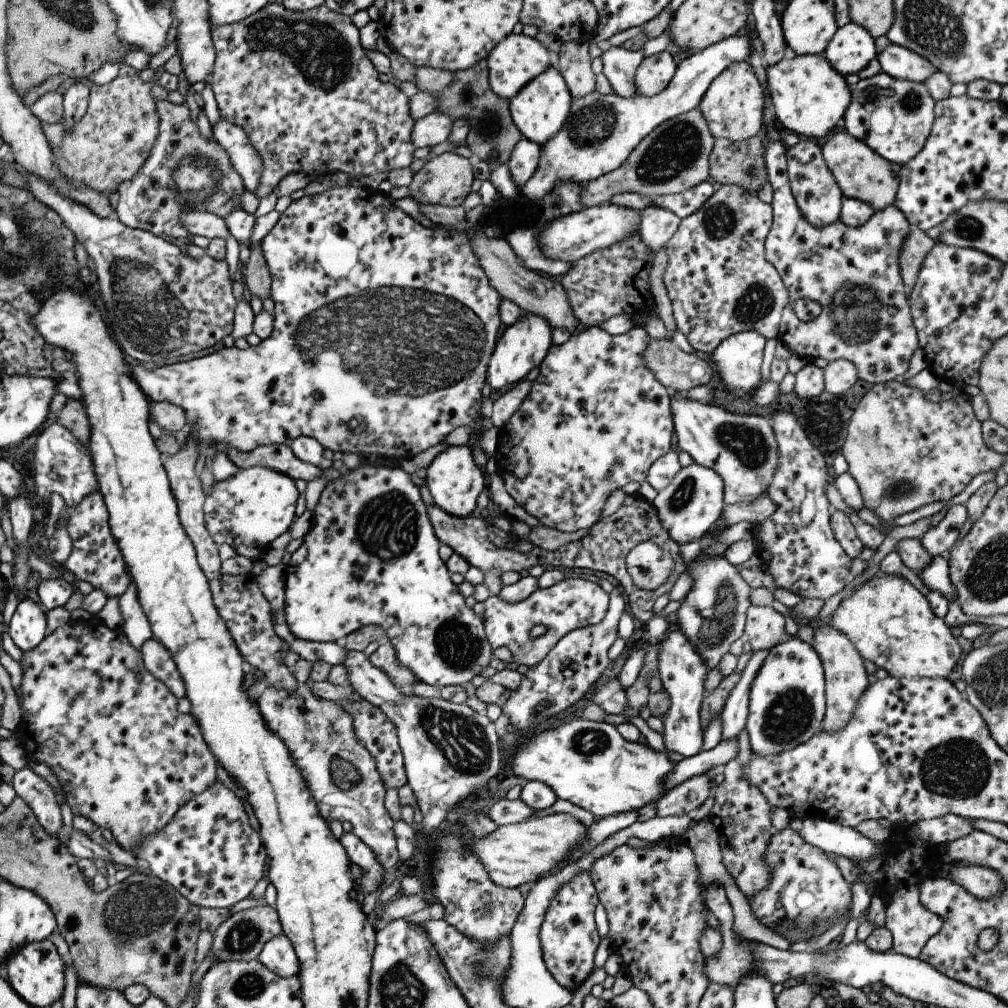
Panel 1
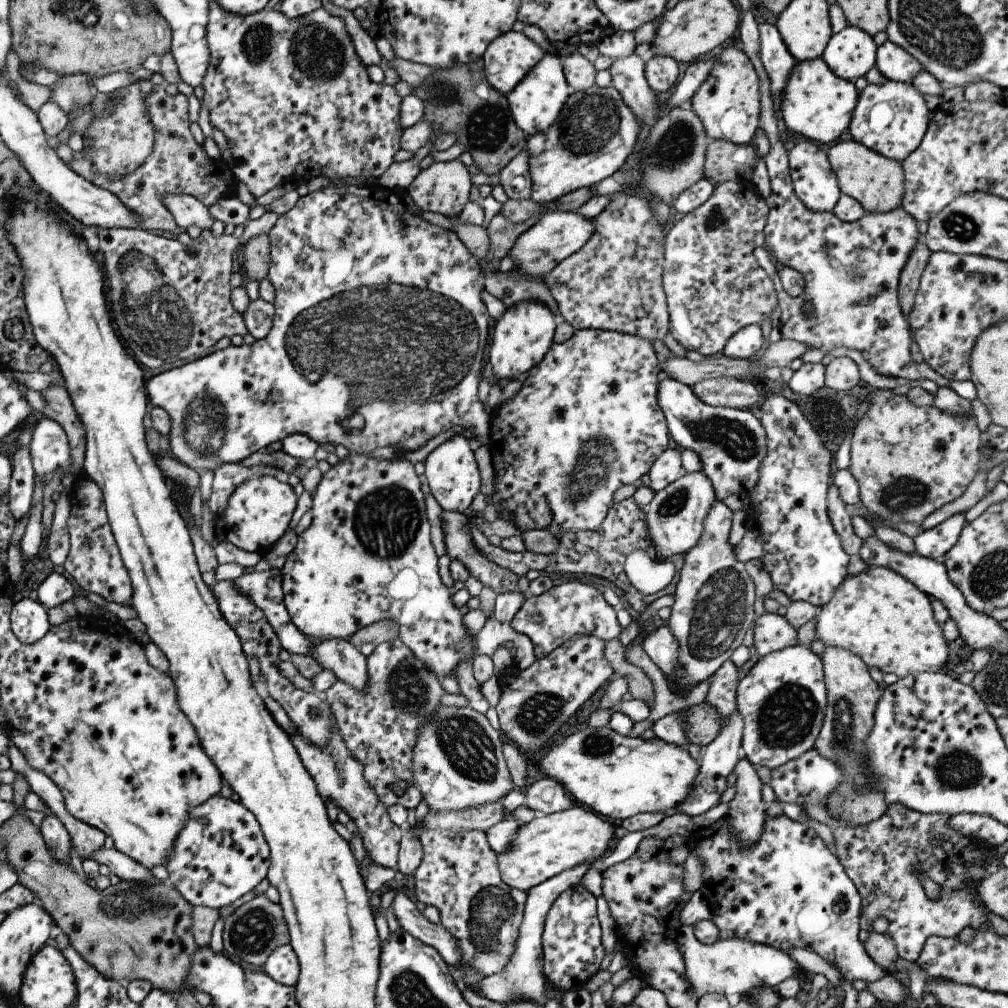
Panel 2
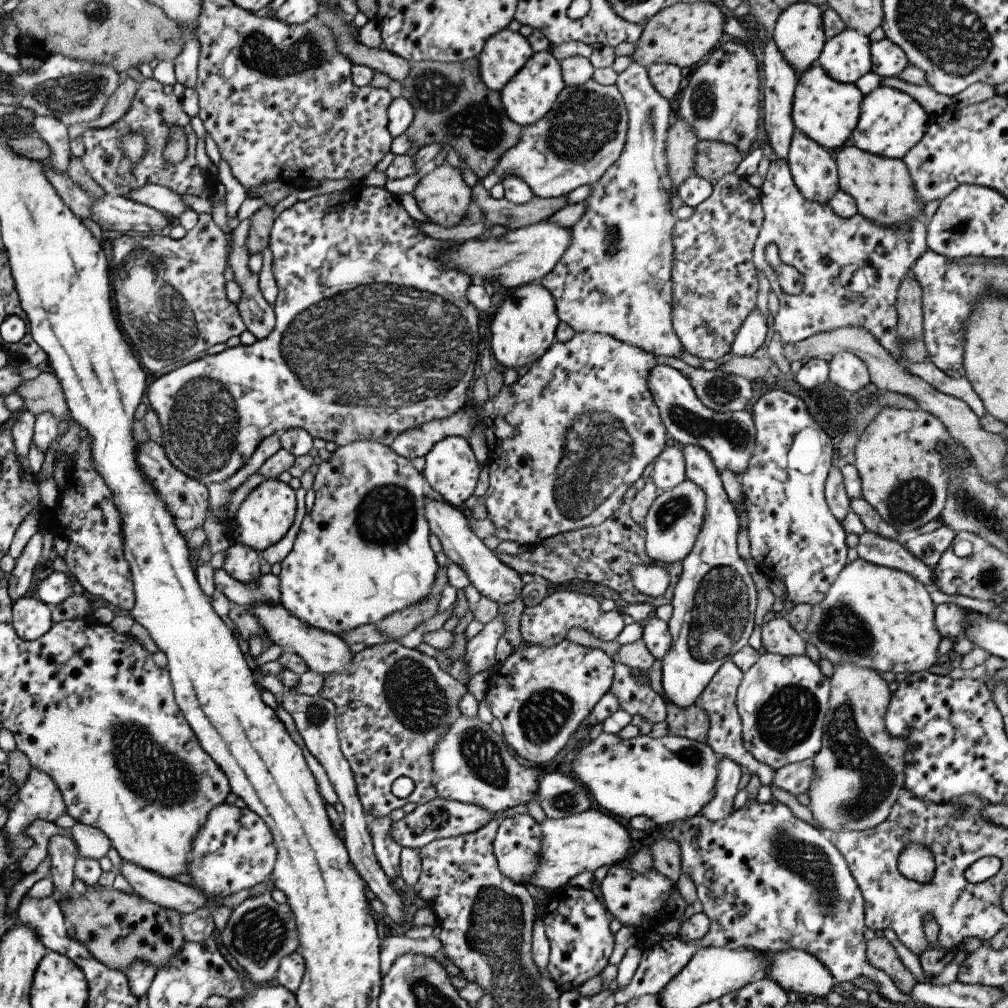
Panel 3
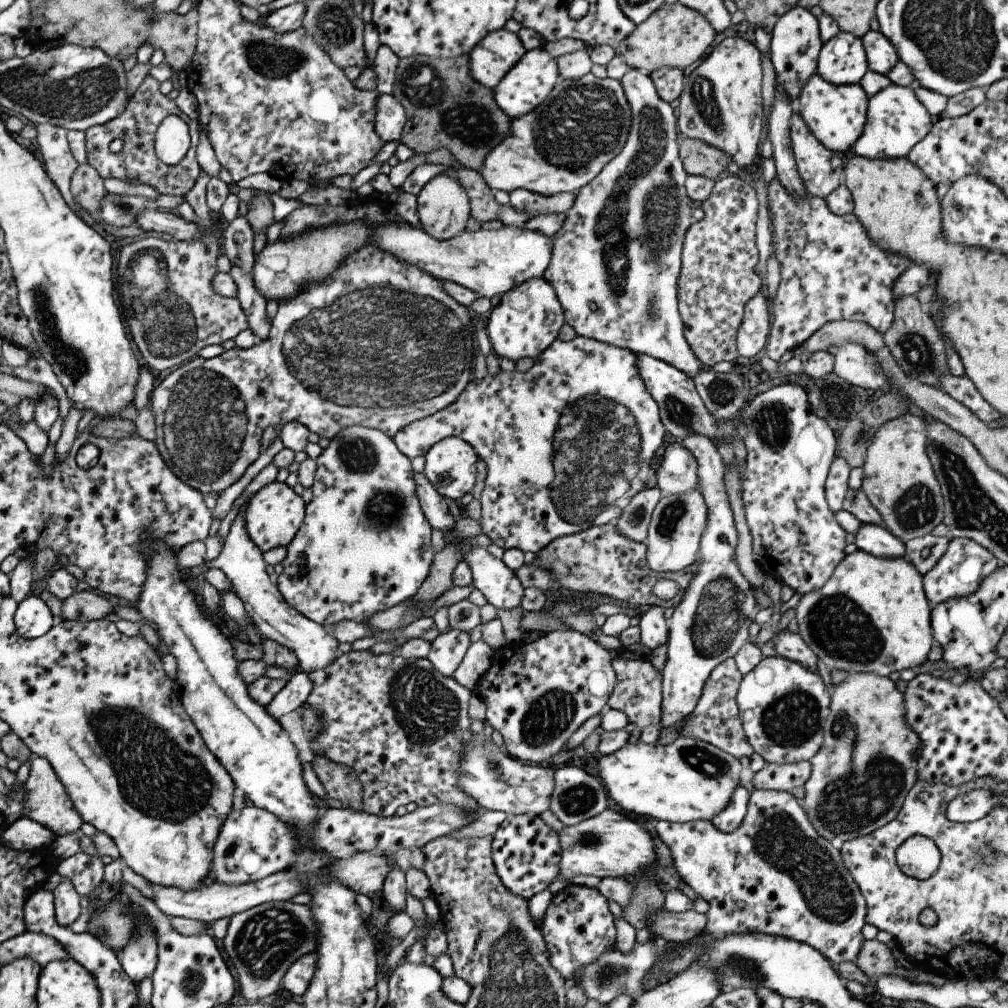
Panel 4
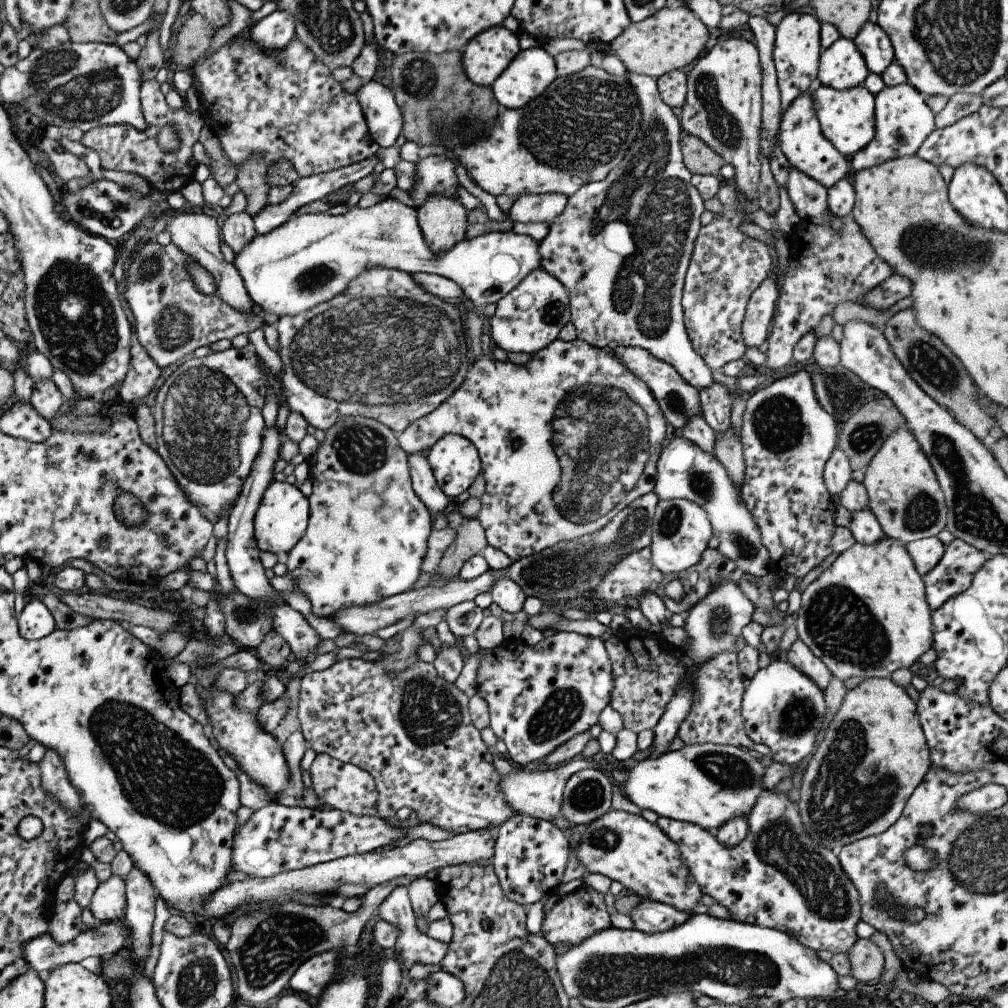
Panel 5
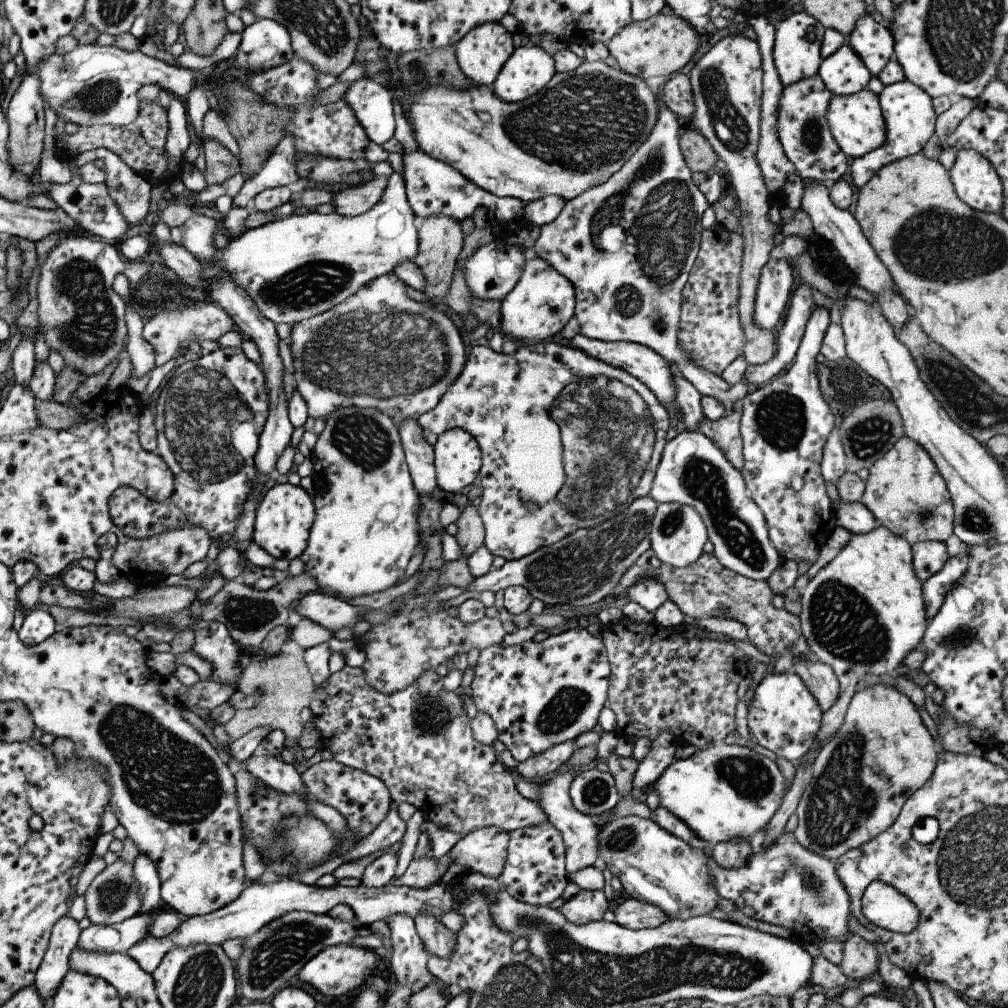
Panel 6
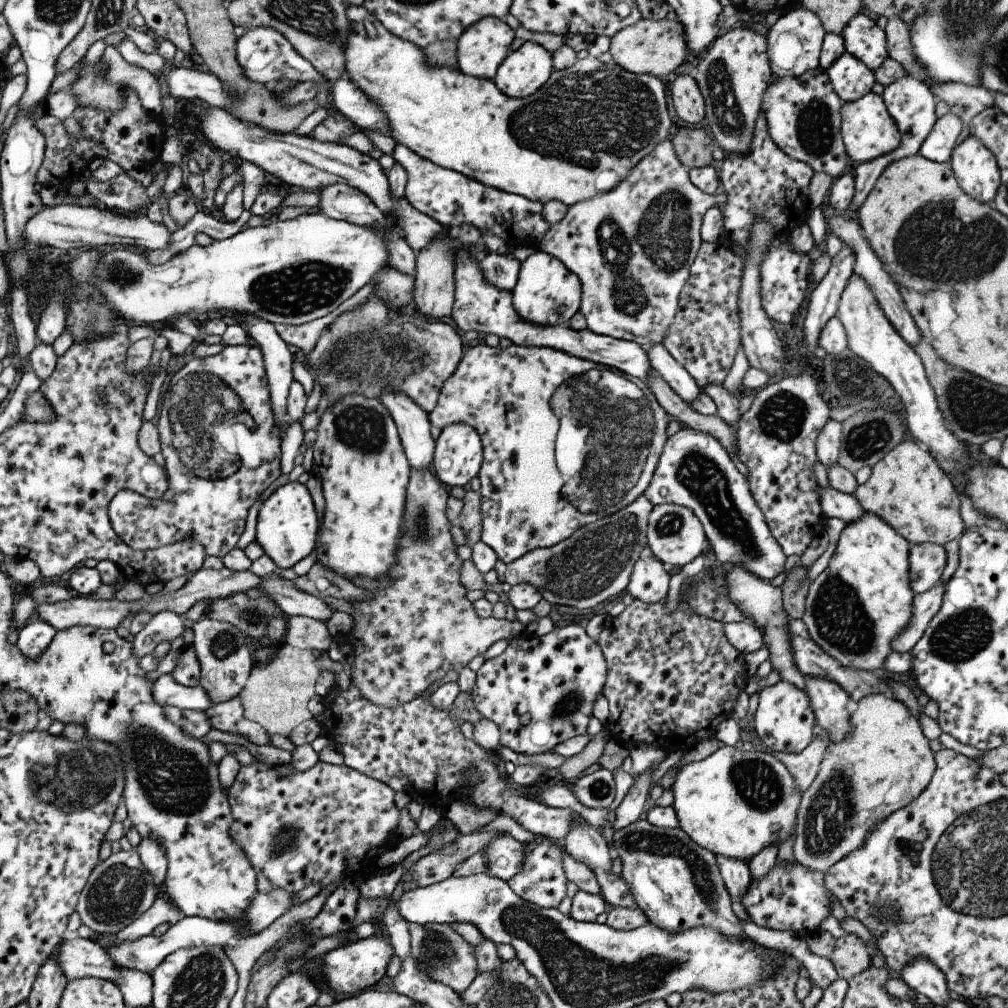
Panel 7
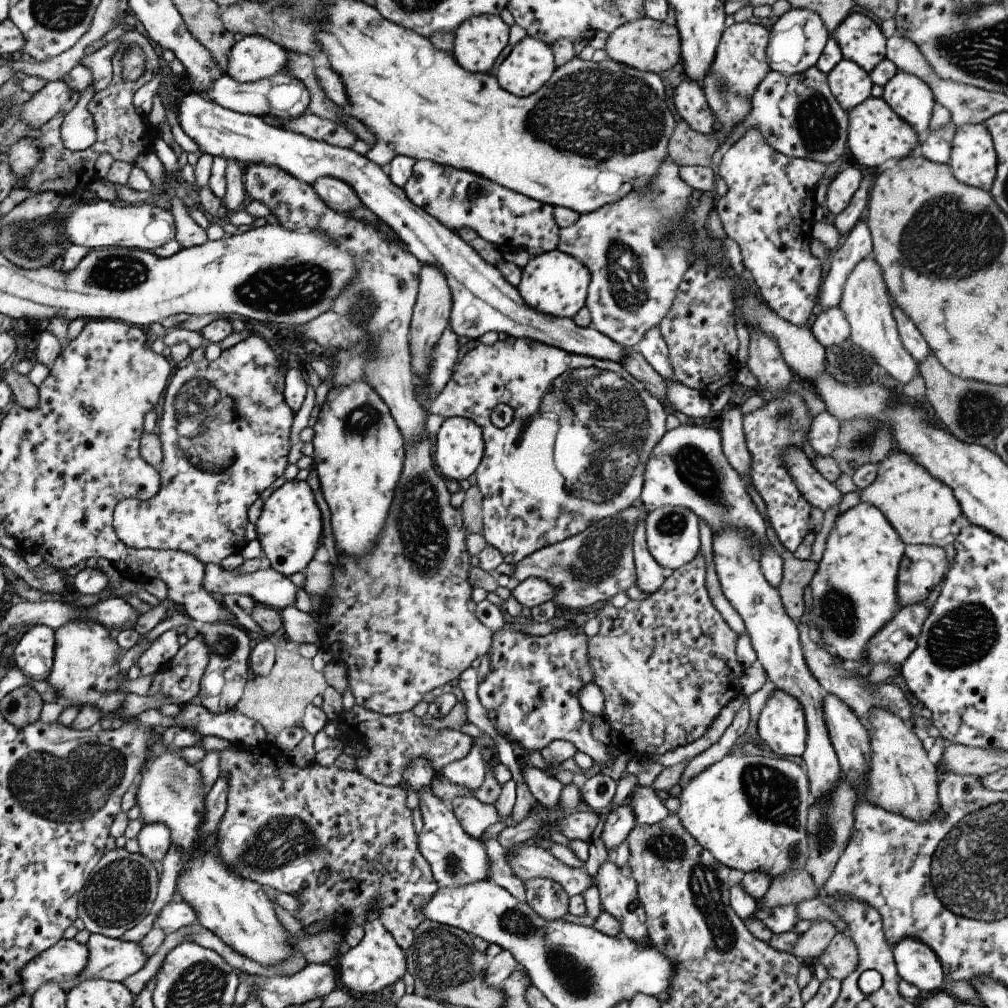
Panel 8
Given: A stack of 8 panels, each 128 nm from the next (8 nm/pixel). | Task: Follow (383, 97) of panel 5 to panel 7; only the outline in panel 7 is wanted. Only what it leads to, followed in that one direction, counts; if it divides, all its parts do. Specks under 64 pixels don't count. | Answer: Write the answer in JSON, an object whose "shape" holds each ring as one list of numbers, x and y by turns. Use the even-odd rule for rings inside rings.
{"shape":[[343,77,332,82,330,98,342,116,352,121,360,130,368,129,389,135,385,115,361,89,356,87,350,79]]}

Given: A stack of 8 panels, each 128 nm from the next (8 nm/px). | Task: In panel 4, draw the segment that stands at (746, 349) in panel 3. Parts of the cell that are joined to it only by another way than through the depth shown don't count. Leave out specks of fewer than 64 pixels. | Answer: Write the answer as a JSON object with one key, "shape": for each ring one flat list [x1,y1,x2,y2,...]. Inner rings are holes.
{"shape":[[761,291,746,304,742,325,736,334,736,350,739,356,752,358,766,346,771,332,767,295]]}

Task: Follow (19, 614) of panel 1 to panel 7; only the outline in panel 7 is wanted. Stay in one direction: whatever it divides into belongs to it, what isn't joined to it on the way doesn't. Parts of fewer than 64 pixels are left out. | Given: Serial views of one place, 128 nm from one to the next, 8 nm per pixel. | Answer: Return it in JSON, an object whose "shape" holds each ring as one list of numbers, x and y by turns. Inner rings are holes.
{"shape":[[42,619,30,622,18,630,18,650,30,660,36,660,52,642,56,629]]}

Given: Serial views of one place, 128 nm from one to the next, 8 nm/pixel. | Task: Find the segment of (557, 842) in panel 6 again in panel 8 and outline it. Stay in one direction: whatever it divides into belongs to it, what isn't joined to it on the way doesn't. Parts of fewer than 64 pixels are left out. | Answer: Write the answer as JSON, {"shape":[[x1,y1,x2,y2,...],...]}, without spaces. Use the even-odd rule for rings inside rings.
{"shape":[[548,878,524,881,525,902,545,920,560,920,569,913,568,894,564,888]]}

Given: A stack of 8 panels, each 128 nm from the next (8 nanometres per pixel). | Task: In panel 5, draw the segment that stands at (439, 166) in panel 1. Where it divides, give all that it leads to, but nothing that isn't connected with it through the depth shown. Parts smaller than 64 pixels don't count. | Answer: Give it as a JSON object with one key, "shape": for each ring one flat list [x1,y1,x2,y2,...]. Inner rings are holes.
{"shape":[[432,195,417,208,421,234,428,248,436,255,446,254,465,237,468,211,458,199]]}

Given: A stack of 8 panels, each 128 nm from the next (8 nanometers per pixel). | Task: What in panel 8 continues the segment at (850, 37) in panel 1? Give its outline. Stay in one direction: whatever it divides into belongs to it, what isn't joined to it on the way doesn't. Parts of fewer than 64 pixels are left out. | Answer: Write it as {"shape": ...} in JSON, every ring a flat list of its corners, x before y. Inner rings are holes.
{"shape":[[840,60,827,76,832,95,846,113,871,98,874,85,870,73,858,64]]}

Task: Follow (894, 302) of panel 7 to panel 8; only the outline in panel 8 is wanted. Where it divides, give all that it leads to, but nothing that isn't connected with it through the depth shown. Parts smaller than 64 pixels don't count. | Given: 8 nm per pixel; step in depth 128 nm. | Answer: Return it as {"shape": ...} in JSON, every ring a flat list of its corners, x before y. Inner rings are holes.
{"shape":[[892,302,892,314,894,320,896,320,896,326,900,334,900,339,904,350,920,363,930,352,926,340,921,336,921,333,918,331,916,324,902,312,902,308]]}

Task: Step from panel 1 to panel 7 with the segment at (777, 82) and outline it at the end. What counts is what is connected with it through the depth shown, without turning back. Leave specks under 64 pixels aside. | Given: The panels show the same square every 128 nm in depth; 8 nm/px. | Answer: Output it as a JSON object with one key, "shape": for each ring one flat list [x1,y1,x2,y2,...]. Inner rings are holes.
{"shape":[[870,91,858,100,843,103,841,108,841,133,846,152,856,162,868,162,896,150,901,143,897,124,888,112,882,95]]}

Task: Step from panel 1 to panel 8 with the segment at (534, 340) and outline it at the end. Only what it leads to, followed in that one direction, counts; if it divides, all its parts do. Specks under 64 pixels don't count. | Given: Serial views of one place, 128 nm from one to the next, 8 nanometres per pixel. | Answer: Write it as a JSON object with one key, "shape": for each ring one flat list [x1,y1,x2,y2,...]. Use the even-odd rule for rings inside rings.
{"shape":[[555,249,540,256,532,256,528,264,521,269,521,282,517,290,520,298,530,308,550,318,573,318,576,312,586,305,590,270,580,260,574,260,570,254]]}

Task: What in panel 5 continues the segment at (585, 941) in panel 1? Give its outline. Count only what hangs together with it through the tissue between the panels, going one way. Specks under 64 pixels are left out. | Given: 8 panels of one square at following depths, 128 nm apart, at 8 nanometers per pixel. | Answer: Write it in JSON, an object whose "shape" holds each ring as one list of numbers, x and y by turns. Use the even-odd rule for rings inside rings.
{"shape":[[583,885,576,892,561,896,554,908,544,917,541,934,552,946,558,943,575,945,593,932,612,927,610,915,604,903,604,895]]}

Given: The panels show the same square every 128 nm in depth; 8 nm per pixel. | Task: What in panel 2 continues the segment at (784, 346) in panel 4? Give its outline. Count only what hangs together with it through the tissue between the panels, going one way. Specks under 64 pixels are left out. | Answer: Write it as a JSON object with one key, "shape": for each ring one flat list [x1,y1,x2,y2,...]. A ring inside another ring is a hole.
{"shape":[[750,12,742,13,742,20,740,20,741,26,738,28,738,32,736,36,738,37,738,46,742,49,742,52,748,56,748,60,752,62,752,66,759,78,759,94,760,94,760,106,761,112,759,117,760,128,765,132,769,142,770,142,770,150,768,154,763,158,766,163,766,167,768,168,768,175,770,176,770,188,772,192,770,192,770,196,765,200,766,204,768,204,769,214,768,220,766,222,766,228,764,228,765,235,765,243,760,246,754,248,752,250,754,256,756,256,756,260,758,260,758,265,772,278,772,282,774,282,774,288,776,288,776,292,778,292,778,303,781,310,780,316,780,331,782,332,782,339,794,340,796,342,800,342,802,344,807,344,809,349,820,349,824,352,830,353,832,350,836,348,840,348,844,346,844,348,858,350,862,353,863,358,868,362,868,364,878,373,879,375,885,377,901,377,908,381,916,381,918,379,930,379,930,386,934,386,934,384,939,381,938,377,935,377,930,371,929,366,926,364,916,364,910,355,910,346,912,346,912,337,913,332,911,330,911,325,909,324,909,320,906,320,906,316,904,316,904,312,902,312,902,308,900,308,900,302,898,302,898,288,899,288,899,277,904,269,904,264,906,264,906,260,910,258,910,254,912,254,912,250,916,248,916,244,923,239,920,232,918,232,918,224,906,210,903,210,902,207,896,208,891,212,886,213,866,213,862,216,862,219,856,220,854,222,842,222,839,220,833,212,812,212,812,210,808,210,804,206,804,204,798,199,798,196,794,193,792,178,789,174,789,159,788,151,786,149,787,146,784,146,784,139,786,137,786,131,783,128,782,119,779,117,779,112,774,110,774,100,772,100,772,94,770,94,770,78,768,78,768,74,766,74,766,70,760,61,759,54,759,28,754,15],[770,252,772,252,776,259,775,263,773,263,772,259,770,259],[781,263,784,266,790,267,796,271,798,271,803,279,804,279,804,290,802,290,802,294,800,296,790,296,788,295,782,287,782,283,780,280,779,272,777,270,776,264],[852,270,852,272,851,272],[806,302,812,302,812,306,814,306,814,310,812,310,812,314,804,314,804,304]]}

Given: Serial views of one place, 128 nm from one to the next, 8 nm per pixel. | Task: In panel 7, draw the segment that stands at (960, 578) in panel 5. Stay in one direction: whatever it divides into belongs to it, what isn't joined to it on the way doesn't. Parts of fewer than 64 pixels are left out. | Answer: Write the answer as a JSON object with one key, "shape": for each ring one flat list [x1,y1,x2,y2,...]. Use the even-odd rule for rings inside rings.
{"shape":[[938,582,930,590,914,597,910,622,898,636,894,637,891,644,893,651,910,652,919,638,922,638,930,620,941,607,945,591,943,586]]}

